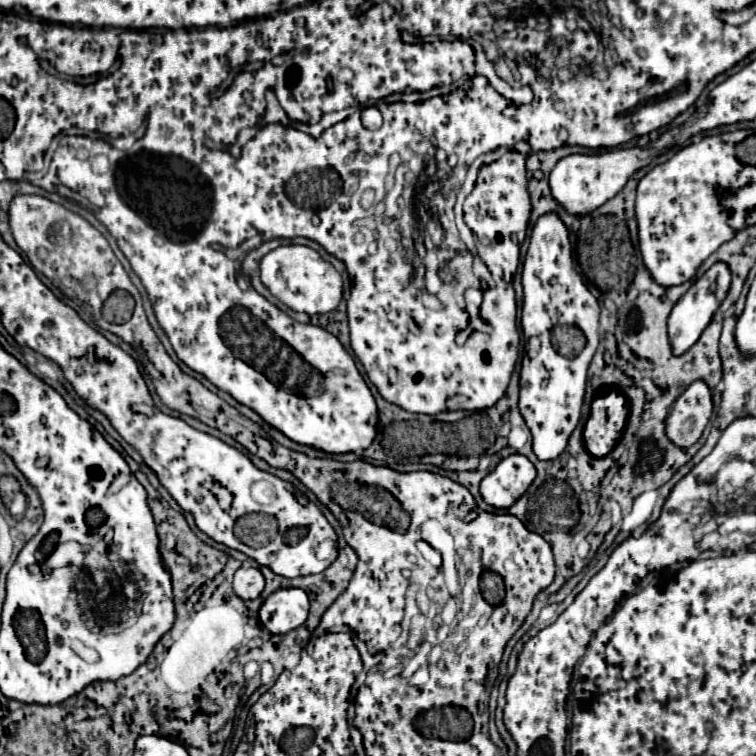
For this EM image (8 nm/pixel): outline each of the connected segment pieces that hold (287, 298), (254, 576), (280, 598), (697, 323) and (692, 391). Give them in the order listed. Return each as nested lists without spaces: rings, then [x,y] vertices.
[[[280,246],[260,260],[262,284],[288,308],[306,314],[324,314],[334,310],[342,300],[342,276],[334,266],[312,266],[312,248]]]
[[[242,566],[240,570],[236,570],[236,574],[234,574],[234,592],[242,600],[258,598],[262,594],[262,590],[264,590],[264,576],[258,568]]]
[[[284,588],[270,594],[260,606],[258,614],[264,628],[270,634],[280,636],[300,628],[308,618],[308,610],[310,610],[310,600],[304,590]]]
[[[718,262],[702,278],[698,278],[690,286],[690,290],[678,300],[678,304],[674,306],[674,310],[668,318],[668,338],[670,338],[670,344],[672,344],[672,352],[676,356],[688,352],[698,342],[698,338],[702,336],[706,326],[712,322],[714,312],[718,310],[718,306],[726,298],[728,288],[730,288],[730,270],[728,270],[726,264]]]
[[[698,380],[690,384],[688,390],[674,402],[672,414],[666,420],[666,434],[676,446],[688,448],[698,442],[710,416],[712,394],[710,388]]]

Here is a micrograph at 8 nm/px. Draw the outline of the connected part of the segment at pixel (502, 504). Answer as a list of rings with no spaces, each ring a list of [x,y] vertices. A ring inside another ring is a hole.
[[[512,454],[480,482],[480,494],[484,502],[494,508],[510,508],[528,490],[534,478],[534,464],[522,454]]]

